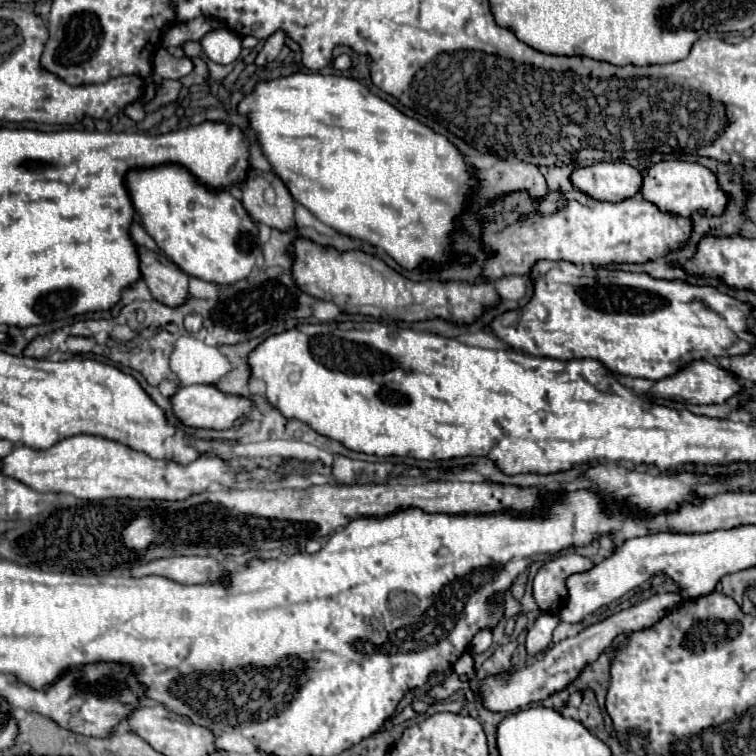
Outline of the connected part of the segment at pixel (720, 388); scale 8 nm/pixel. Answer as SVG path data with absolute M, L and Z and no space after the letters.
M695 360L689 366L685 366L683 370L679 370L675 376L659 380L649 394L655 396L655 398L679 400L683 404L723 404L731 396L739 394L741 390L743 390L743 386L741 386L739 378L733 372L721 368L719 364L713 364L713 362Z

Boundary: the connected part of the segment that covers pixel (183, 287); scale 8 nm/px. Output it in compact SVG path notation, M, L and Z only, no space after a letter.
M139 246L139 256L141 256L143 280L149 286L153 298L159 302L165 302L165 306L181 306L181 302L185 302L185 298L189 298L189 276L169 258L149 252L143 246Z

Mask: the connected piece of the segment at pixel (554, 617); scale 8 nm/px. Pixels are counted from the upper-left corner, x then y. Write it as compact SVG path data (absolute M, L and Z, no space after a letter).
M541 612L533 626L527 630L527 652L535 654L535 652L543 652L549 644L551 644L551 634L555 630L555 626L559 624L559 612Z

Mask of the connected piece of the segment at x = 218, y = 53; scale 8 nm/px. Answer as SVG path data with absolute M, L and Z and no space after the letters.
M213 30L201 38L205 54L217 64L231 64L241 52L241 38L231 30Z

